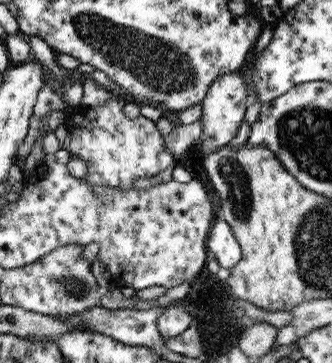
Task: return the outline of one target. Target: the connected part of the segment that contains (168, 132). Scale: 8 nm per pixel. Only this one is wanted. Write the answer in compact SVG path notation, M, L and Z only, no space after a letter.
M162 117L155 121L155 126L157 126L159 134L163 136L165 148L171 150L171 154L175 156L177 161L203 135L203 122L201 120L190 124L177 124Z

